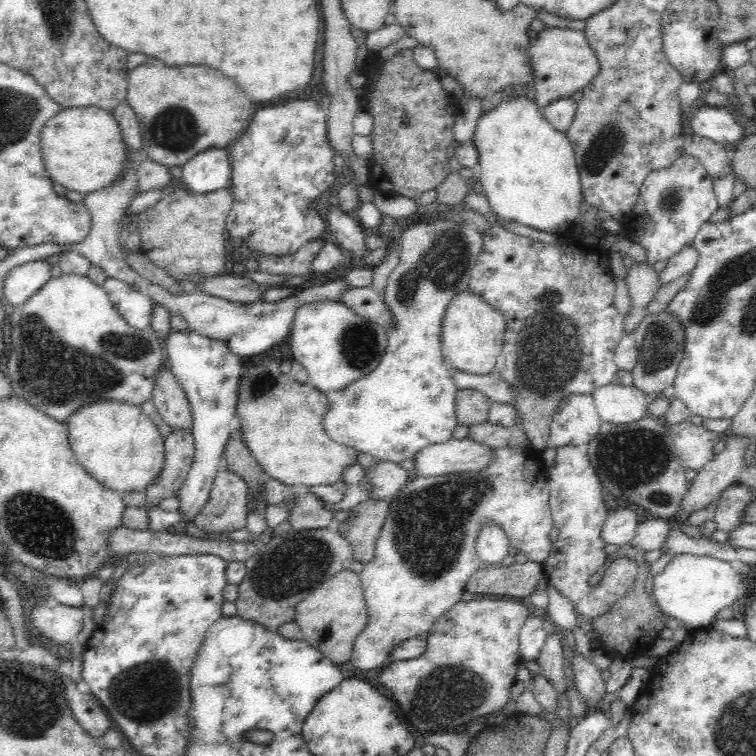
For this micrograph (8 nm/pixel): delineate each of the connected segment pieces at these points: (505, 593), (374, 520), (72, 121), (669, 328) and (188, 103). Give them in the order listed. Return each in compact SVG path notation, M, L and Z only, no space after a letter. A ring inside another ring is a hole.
M534 561L487 566L469 577L465 590L471 595L516 599L529 597L538 581L544 578L546 579L543 565Z
M368 499L349 510L346 520L336 527L352 547L354 561L366 564L375 555L380 528L389 514L389 500Z
M97 106L65 108L44 124L41 157L53 183L62 184L67 191L88 195L109 186L123 174L129 155L113 113Z
M661 311L657 314L646 315L632 332L638 358L632 373L632 384L650 398L662 395L664 389L673 384L678 366L684 354L684 333L680 323L668 313Z
M148 58L129 72L127 103L132 107L148 160L167 168L182 167L196 154L214 148L230 148L248 128L250 98L222 72L208 66L168 68Z

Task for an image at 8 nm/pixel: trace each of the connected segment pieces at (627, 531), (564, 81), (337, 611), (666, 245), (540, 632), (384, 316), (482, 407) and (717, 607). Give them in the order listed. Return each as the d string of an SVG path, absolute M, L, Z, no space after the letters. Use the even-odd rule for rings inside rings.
M620 505L615 510L609 511L600 535L604 544L614 544L619 548L629 544L637 526L636 510L630 510L627 505Z
M545 27L538 32L536 38L529 40L526 55L536 88L533 100L540 107L582 90L600 70L596 54L588 45L585 34L570 28Z
M341 570L322 581L304 600L296 604L296 624L302 629L304 640L326 654L334 664L351 659L356 638L368 624L368 608L360 577L352 571Z
M685 153L670 168L648 174L634 210L622 220L622 225L629 238L644 247L650 265L668 261L668 258L690 245L700 225L718 210L719 203L712 183L713 178L702 163Z
M532 609L528 619L522 626L519 634L521 661L532 661L539 658L544 644L546 644L547 633L544 630L544 622L547 618L534 616Z
M371 285L350 289L343 294L341 301L347 304L356 314L377 322L385 329L392 326L392 313L384 303L381 294Z
M472 389L457 391L455 411L457 424L469 427L487 421L491 403L480 391Z
M677 554L670 563L653 578L652 597L656 605L666 614L684 622L691 630L702 629L711 625L716 615L723 609L731 607L742 595L744 585L742 574L737 565L708 555Z

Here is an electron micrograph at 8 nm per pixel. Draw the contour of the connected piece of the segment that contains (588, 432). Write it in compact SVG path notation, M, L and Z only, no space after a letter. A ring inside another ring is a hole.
M570 394L558 406L550 427L547 446L570 444L584 447L600 430L600 418L592 395Z

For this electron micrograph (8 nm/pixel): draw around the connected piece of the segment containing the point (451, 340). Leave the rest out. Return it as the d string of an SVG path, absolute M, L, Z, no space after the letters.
M470 289L456 294L445 310L442 321L441 343L443 357L451 368L470 374L487 375L495 370L496 361L504 344L504 315L490 307L482 297Z

